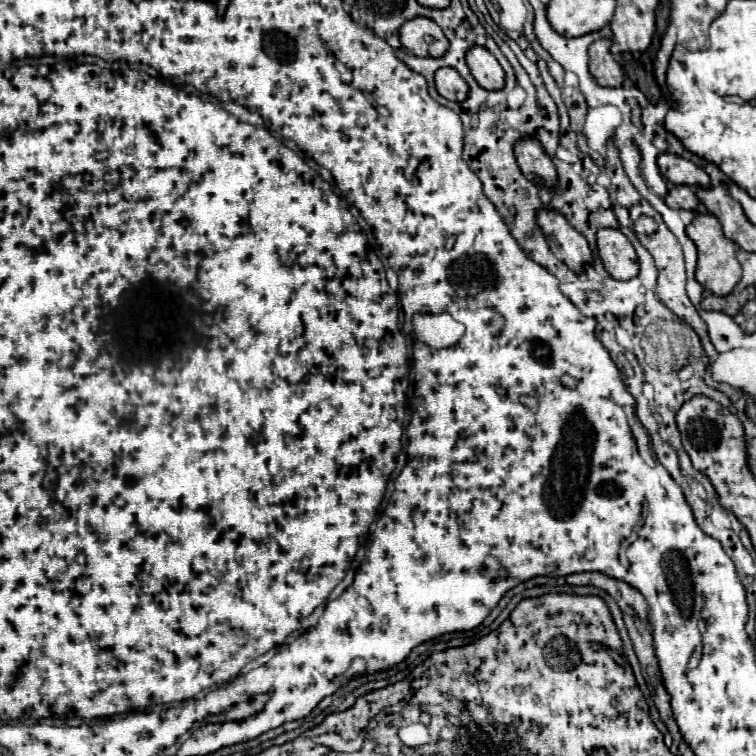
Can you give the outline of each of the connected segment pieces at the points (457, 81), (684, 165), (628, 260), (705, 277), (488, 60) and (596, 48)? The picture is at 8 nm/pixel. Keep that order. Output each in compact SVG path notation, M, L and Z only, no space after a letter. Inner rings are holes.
M440 67L436 71L436 91L448 101L464 101L468 95L468 85L452 67Z
M672 153L658 155L658 167L666 181L674 185L690 185L690 187L710 187L710 177L706 171L692 161L676 157Z
M600 229L596 233L598 255L604 269L614 279L632 279L638 275L638 257L632 243L618 229Z
M710 213L704 215L696 215L696 219L686 227L686 235L694 241L694 245L698 247L698 267L696 267L696 281L712 291L718 297L726 297L728 293L732 293L734 285L742 279L742 267L736 261L736 245L724 237L722 227L718 223L718 219Z
M472 45L472 51L466 55L468 69L480 87L488 91L496 91L504 87L504 71L496 57L482 45Z
M598 39L590 45L590 73L600 87L620 87L624 81L622 67L610 55L610 39Z

